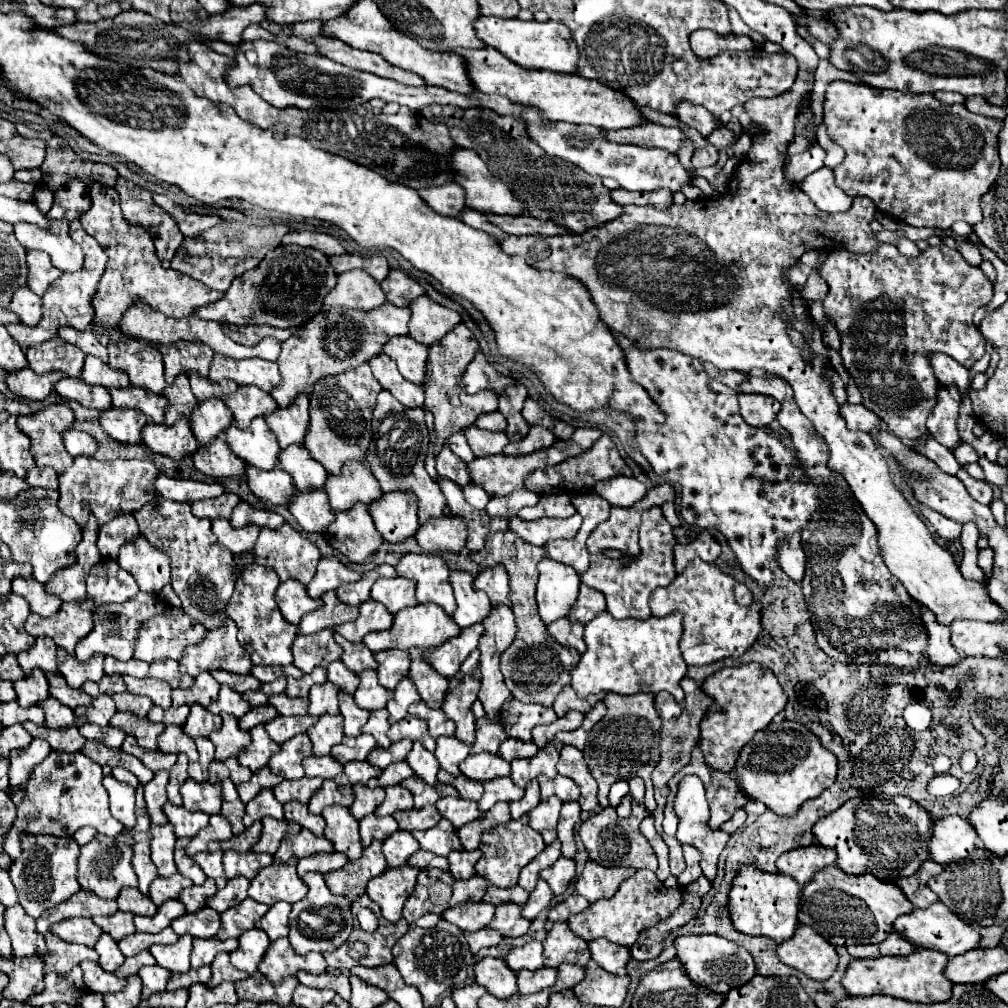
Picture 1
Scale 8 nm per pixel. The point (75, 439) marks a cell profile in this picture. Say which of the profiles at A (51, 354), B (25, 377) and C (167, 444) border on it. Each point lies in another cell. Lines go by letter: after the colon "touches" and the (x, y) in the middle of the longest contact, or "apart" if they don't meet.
A: apart
B: apart
C: apart

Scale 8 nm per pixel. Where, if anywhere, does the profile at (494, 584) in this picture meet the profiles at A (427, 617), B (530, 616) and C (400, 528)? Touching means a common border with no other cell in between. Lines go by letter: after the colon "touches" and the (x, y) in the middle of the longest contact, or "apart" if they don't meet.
A: apart
B: touches (508, 579)
C: apart

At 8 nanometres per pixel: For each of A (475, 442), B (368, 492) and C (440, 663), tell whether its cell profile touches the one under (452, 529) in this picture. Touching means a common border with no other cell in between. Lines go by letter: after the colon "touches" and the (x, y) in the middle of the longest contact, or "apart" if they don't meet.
A: apart
B: apart
C: apart

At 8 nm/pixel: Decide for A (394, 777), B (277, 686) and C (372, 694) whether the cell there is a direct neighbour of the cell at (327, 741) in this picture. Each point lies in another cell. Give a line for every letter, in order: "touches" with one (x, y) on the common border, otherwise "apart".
A: apart
B: apart
C: apart

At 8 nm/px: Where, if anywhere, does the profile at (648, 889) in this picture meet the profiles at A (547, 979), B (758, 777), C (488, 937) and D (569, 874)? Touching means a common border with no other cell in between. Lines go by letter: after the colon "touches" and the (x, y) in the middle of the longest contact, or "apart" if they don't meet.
A: apart
B: apart
C: apart
D: apart

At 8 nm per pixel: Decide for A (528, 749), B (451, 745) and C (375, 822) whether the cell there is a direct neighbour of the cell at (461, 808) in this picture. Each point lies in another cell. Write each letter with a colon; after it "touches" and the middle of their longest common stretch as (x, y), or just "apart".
A: apart
B: apart
C: apart

